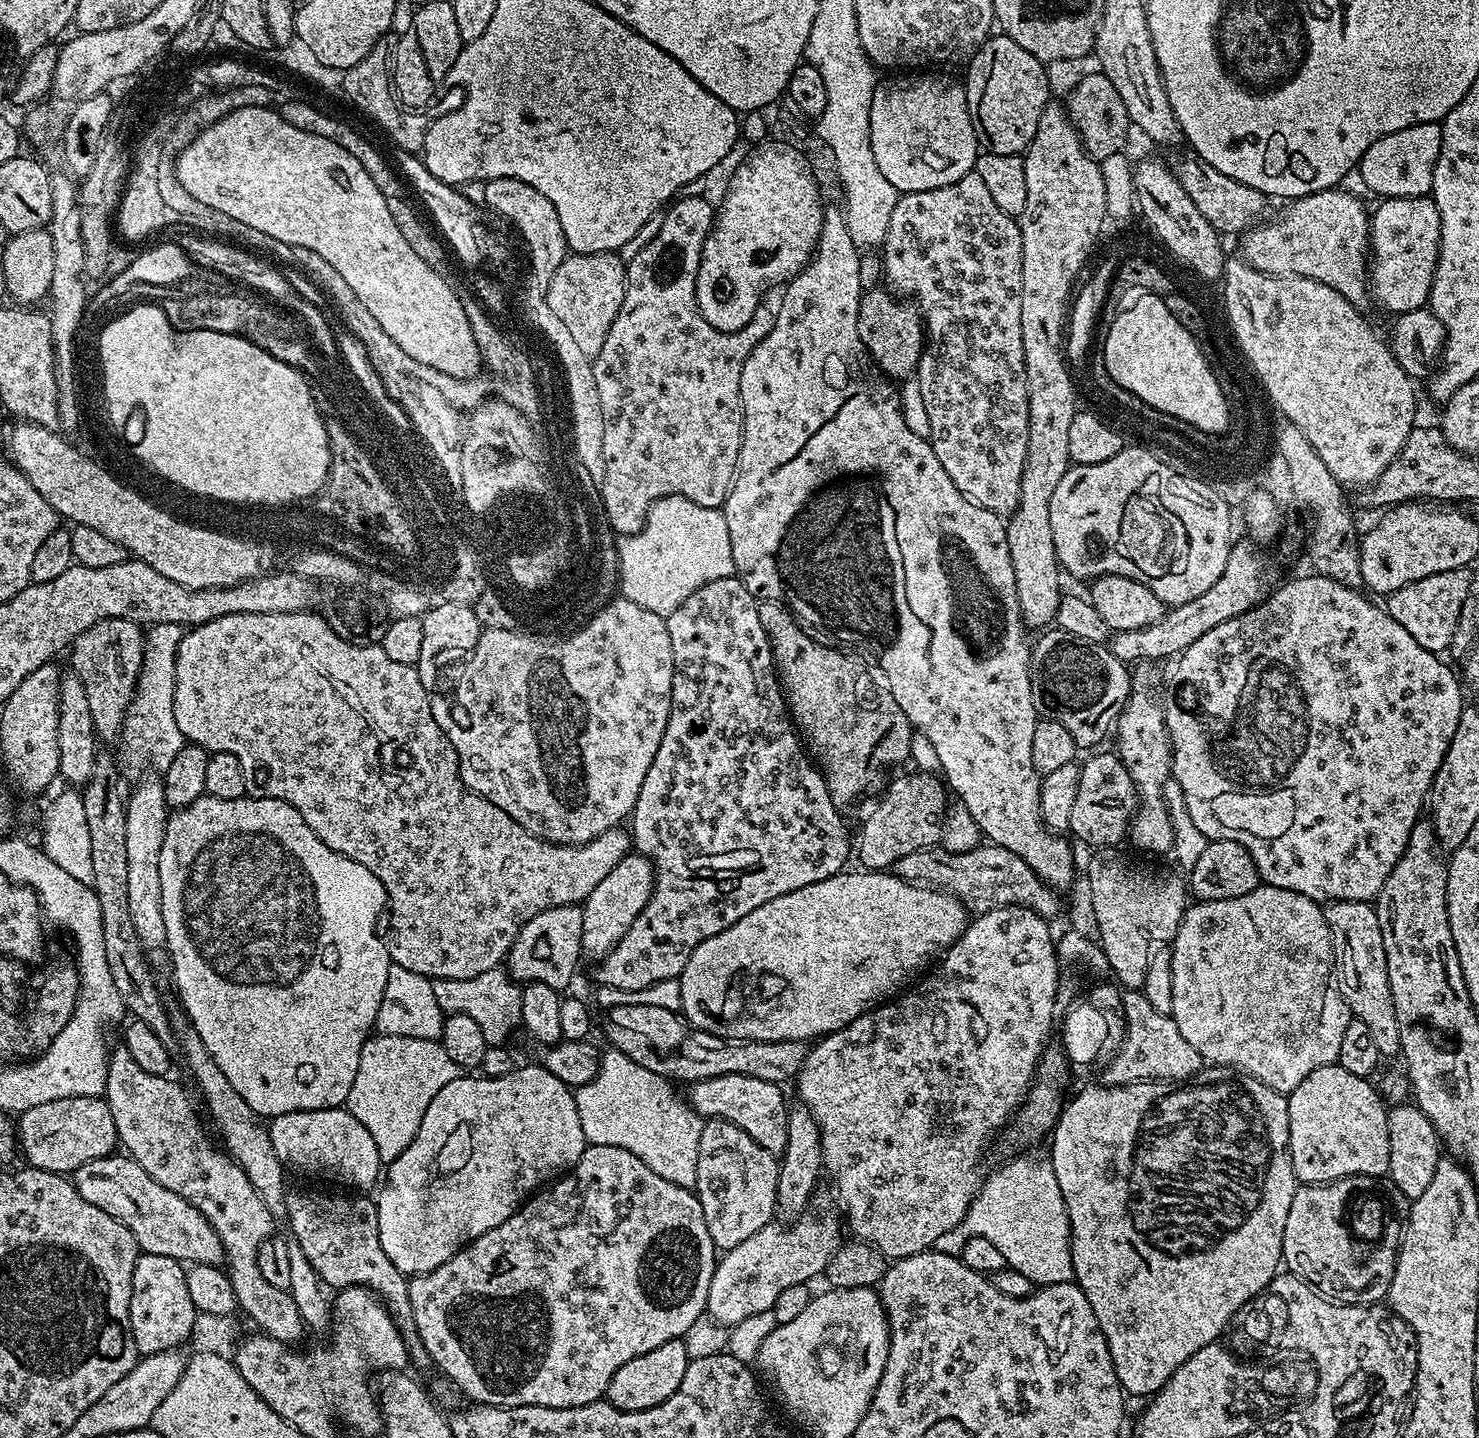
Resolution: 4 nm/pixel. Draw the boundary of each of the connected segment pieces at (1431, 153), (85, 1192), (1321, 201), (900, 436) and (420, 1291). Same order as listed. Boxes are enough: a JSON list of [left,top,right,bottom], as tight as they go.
[[1360,123,1442,198],[74,1154,224,1265],[1242,186,1370,306],[722,207,1076,890],[408,1144,718,1408]]

